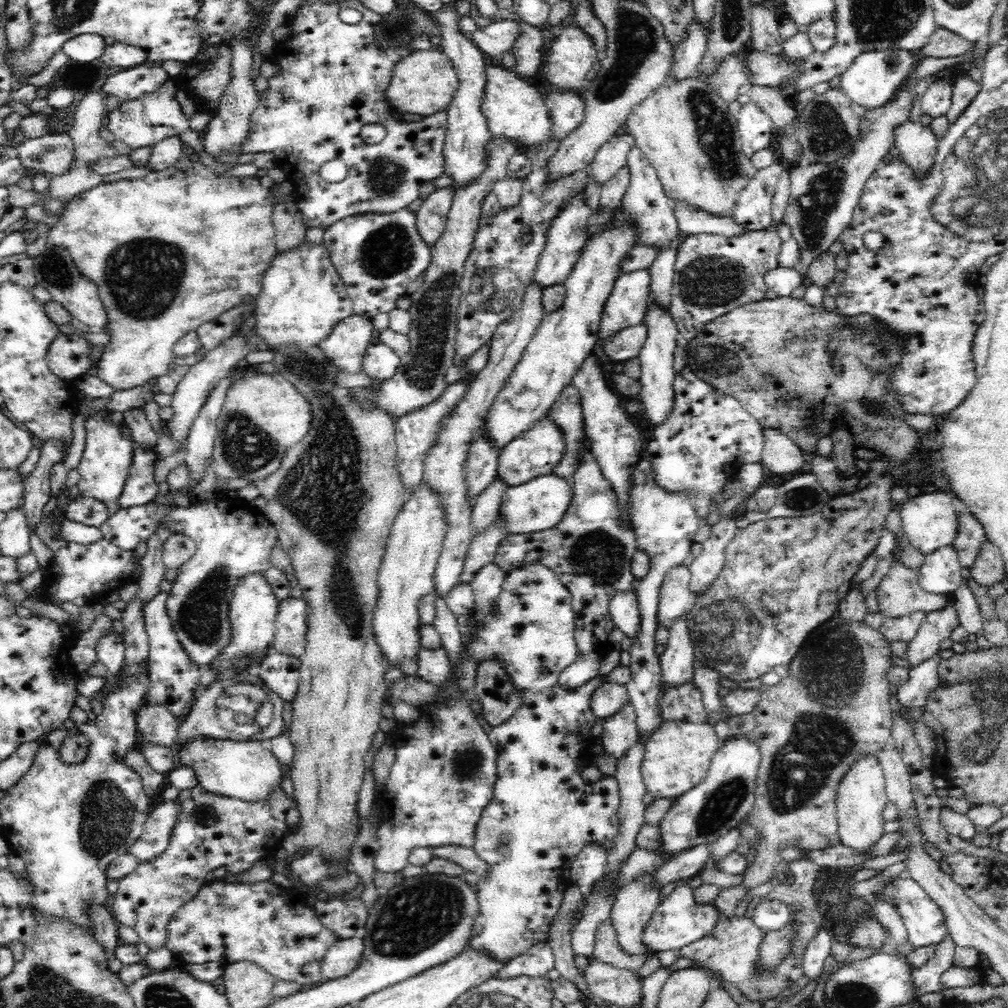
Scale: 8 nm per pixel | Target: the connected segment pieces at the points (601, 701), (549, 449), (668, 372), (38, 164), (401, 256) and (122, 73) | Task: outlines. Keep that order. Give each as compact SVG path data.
M606 680L600 688L594 690L591 708L596 718L604 720L619 712L629 702L631 699L625 685Z
M544 416L530 430L525 430L499 452L497 478L508 486L520 486L534 478L552 475L553 468L564 456L564 451L564 435L552 420Z
M648 300L648 310L642 318L642 323L646 325L647 338L639 353L641 362L641 377L639 378L641 389L638 400L644 412L644 418L648 426L660 426L666 422L668 414L674 408L674 387L676 370L674 369L674 350L676 348L676 335L679 333L674 319L668 310L661 307L660 302Z
M50 132L40 138L25 139L17 146L18 154L22 159L22 164L26 168L34 170L34 174L44 174L44 176L60 176L70 168L74 154L73 140L67 132Z
M407 207L386 215L344 218L324 230L322 242L353 300L356 314L374 318L380 312L390 312L396 308L396 300L407 295L406 288L428 269L431 248L422 241L416 220L416 214Z
M146 62L138 67L118 71L108 78L102 89L106 93L106 98L117 96L122 102L126 102L141 99L170 78L160 63Z

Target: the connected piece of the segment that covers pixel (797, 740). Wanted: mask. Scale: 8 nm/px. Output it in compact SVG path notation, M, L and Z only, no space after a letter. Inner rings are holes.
M836 614L808 634L788 665L788 676L762 692L753 712L726 720L733 737L748 737L757 744L761 753L760 769L756 774L755 806L748 816L748 822L760 832L761 838L754 845L754 860L742 872L741 885L744 888L752 889L764 882L775 881L776 866L783 861L778 847L795 847L810 852L841 843L835 801L840 780L860 758L875 755L891 743L890 699L893 695L886 676L886 670L893 666L890 643L880 630L869 624L842 619Z

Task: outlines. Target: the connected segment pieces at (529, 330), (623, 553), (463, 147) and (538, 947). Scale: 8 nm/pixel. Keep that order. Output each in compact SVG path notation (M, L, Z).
M533 279L527 286L520 308L513 312L503 323L498 325L494 337L491 339L490 356L486 366L473 375L470 386L464 394L464 398L456 404L456 408L448 414L448 418L442 420L442 430L436 434L434 446L428 450L424 460L425 482L430 489L442 495L442 505L446 511L448 530L442 540L442 550L438 557L434 574L434 591L442 599L459 583L466 553L469 544L474 538L471 531L471 514L474 501L468 498L468 485L464 479L463 466L468 454L468 447L476 433L479 433L481 424L486 422L488 410L490 410L495 398L512 374L516 363L520 360L522 353L528 347L532 336L536 333L544 314L544 303L542 302L543 290Z
M584 436L584 452L580 458L580 466L574 477L570 480L572 484L572 500L565 510L564 516L556 526L548 530L536 533L512 534L508 533L506 538L500 541L493 563L502 569L505 574L508 570L514 570L522 564L534 564L534 562L547 566L564 586L568 587L572 595L572 606L575 620L575 643L578 651L576 660L567 666L559 674L559 683L564 689L578 689L589 680L600 675L600 662L612 649L609 639L610 632L615 627L611 614L609 613L610 598L624 590L636 591L638 579L631 571L631 558L638 550L638 543L632 528L623 526L621 512L616 493L610 487L610 483L604 479L600 465L591 451L591 442Z
M456 2L443 4L443 8L432 14L432 17L440 27L437 46L448 55L459 78L458 90L446 110L447 125L445 126L443 146L443 174L452 177L454 184L450 187L456 192L456 190L460 190L460 186L466 186L468 182L476 180L484 172L486 158L488 158L486 146L494 137L488 129L488 121L480 109L482 98L484 98L484 88L486 88L486 64L488 61L485 54L471 41L470 35L465 34L458 27L461 16L456 12Z
M542 940L532 945L528 952L515 957L498 970L496 978L514 978L514 976L522 976L522 974L532 978L548 978L548 971L552 968L555 968L553 948L548 941Z

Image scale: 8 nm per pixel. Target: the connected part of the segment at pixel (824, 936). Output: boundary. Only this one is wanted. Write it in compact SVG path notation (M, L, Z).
M820 926L816 936L812 938L810 944L806 947L802 962L803 975L808 978L809 982L818 980L824 972L825 960L830 956L832 943L833 938L828 930Z

